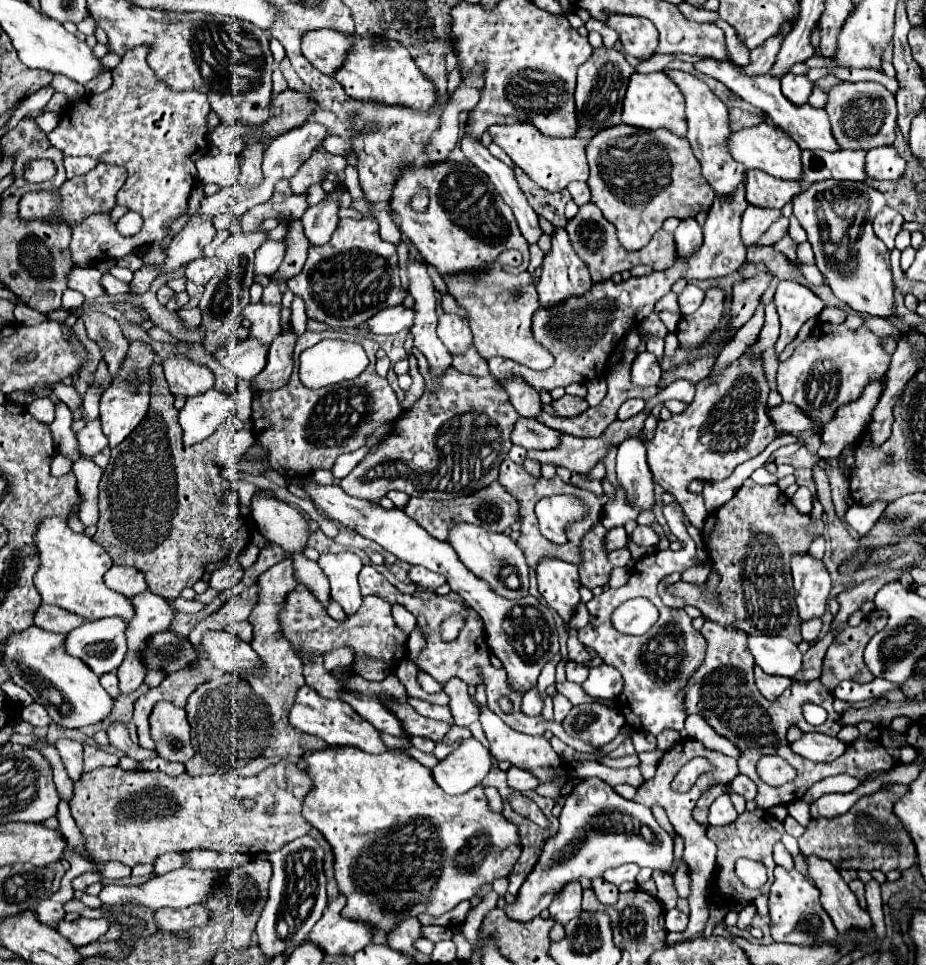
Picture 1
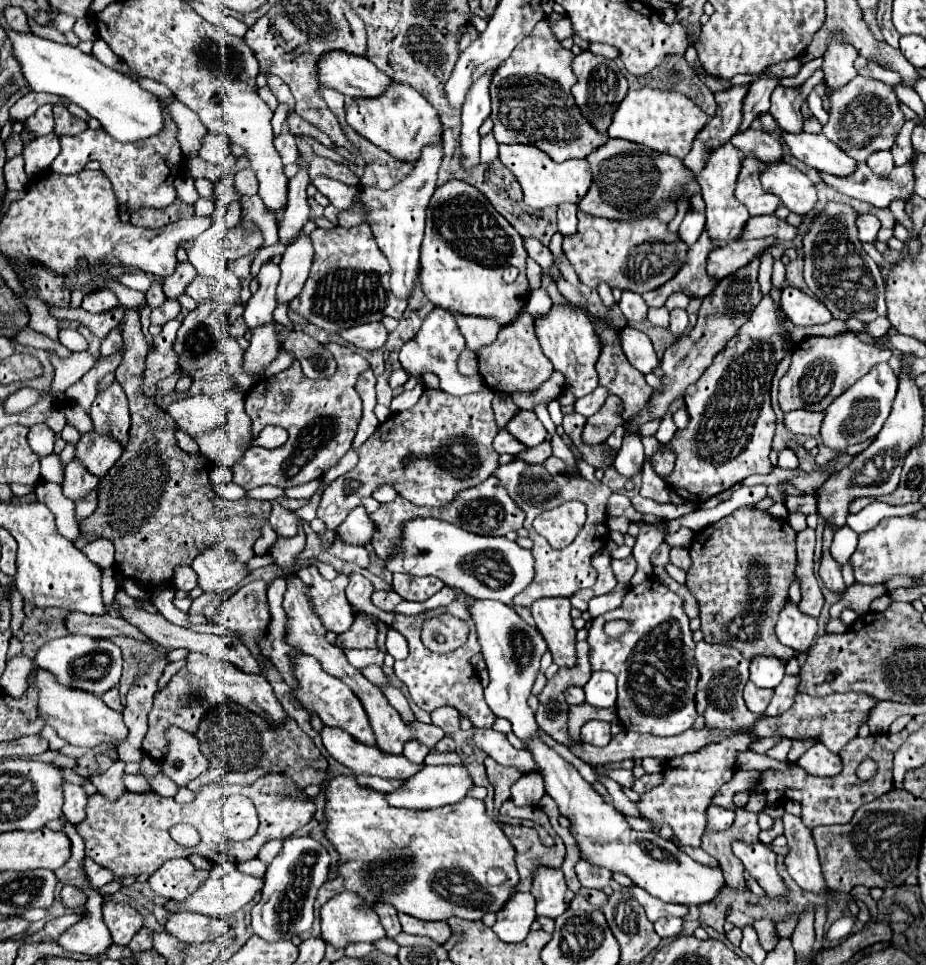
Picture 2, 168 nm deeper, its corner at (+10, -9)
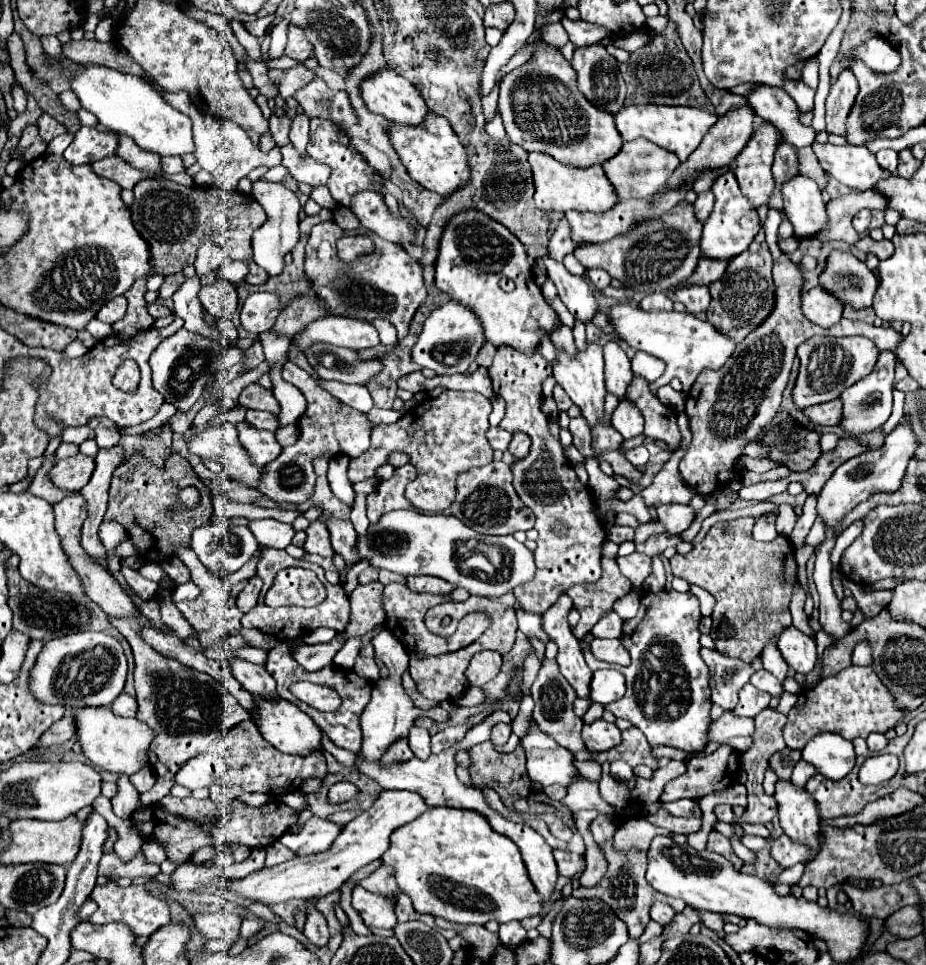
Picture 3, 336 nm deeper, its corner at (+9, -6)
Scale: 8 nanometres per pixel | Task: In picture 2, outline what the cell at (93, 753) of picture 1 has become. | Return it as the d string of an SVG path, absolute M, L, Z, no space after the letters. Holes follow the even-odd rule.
M116 761L108 771L104 773L98 773L98 775L92 775L90 781L96 785L96 789L106 795L110 801L122 797L122 793L126 793L126 787L124 787L124 781L122 781L122 775L124 775L124 761Z

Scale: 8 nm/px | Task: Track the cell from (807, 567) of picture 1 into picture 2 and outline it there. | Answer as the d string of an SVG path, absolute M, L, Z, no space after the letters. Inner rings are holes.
M786 603L776 623L776 637L782 645L794 649L798 655L806 653L816 639L818 623L814 617L804 615L798 605Z

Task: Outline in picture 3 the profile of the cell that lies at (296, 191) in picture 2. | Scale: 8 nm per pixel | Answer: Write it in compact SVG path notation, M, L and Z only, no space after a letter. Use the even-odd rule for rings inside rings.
M295 116L293 120L293 126L291 126L291 132L289 132L289 138L291 138L291 144L295 146L295 150L299 154L305 154L305 146L307 146L307 138L309 138L309 118L307 116Z

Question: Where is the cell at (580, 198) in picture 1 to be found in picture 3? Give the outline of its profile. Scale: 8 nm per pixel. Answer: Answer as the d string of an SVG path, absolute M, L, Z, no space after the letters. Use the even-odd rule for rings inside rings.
M563 216L557 224L557 230L555 234L551 236L549 240L549 254L553 254L553 258L557 258L559 262L563 260L565 254L573 252L573 238L571 238L571 226L569 226L569 220Z

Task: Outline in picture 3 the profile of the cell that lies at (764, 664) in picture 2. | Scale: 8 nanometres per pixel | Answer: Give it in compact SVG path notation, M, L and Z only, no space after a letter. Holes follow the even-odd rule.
M757 670L757 672L751 676L751 684L757 686L759 690L763 690L763 692L769 692L771 696L783 692L781 682L779 682L771 672L767 672L767 670Z

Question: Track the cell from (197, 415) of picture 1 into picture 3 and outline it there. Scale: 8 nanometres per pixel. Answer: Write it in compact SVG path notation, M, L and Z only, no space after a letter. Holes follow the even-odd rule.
M245 420L237 424L237 430L239 430L239 442L249 454L249 458L253 460L253 464L265 466L267 462L277 458L277 454L281 452L281 446L277 444L273 432L255 428L253 424Z

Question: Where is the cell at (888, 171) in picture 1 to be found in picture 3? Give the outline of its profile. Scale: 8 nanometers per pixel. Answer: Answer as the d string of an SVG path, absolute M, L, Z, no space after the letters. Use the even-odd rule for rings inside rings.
M879 150L875 156L877 156L879 166L883 166L883 170L887 170L887 172L897 170L897 152L895 150Z

